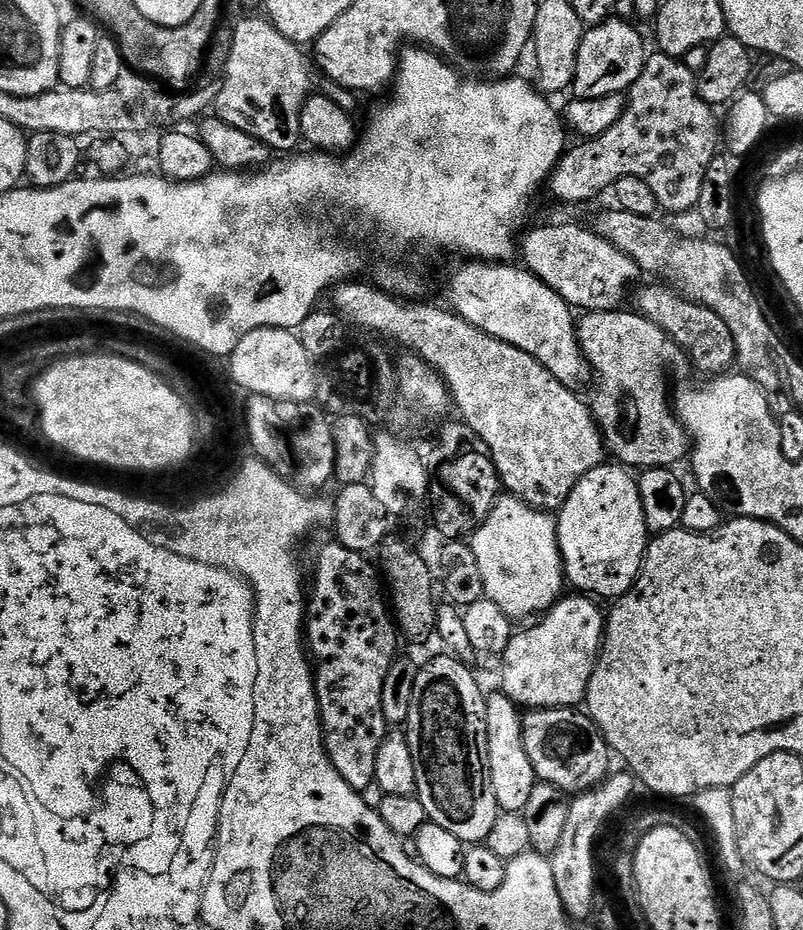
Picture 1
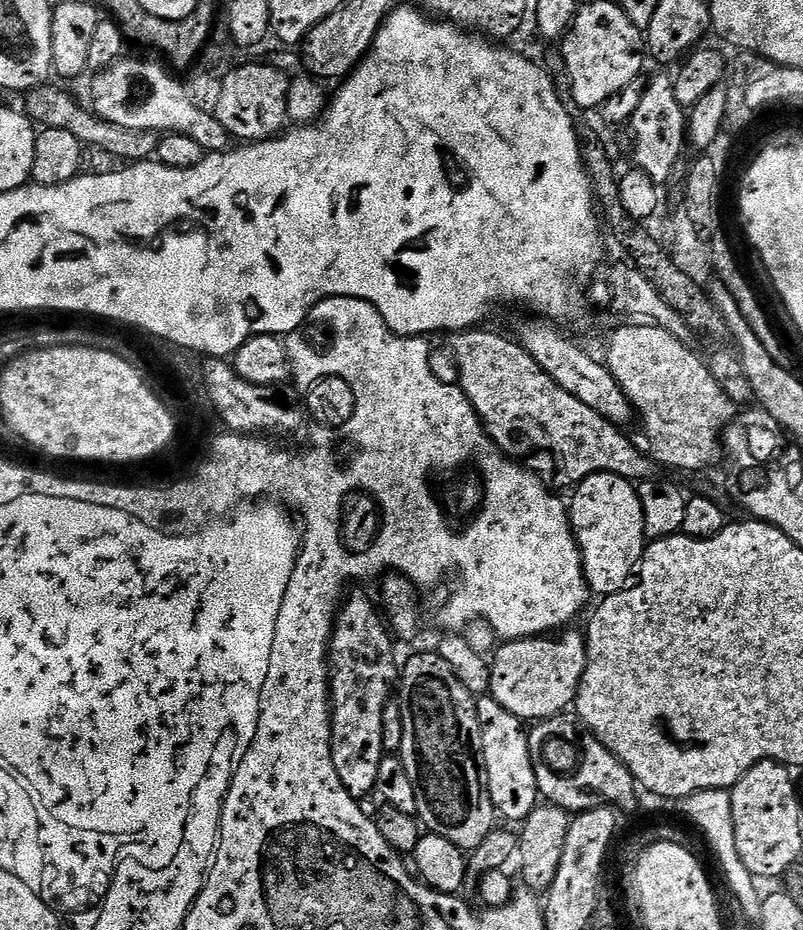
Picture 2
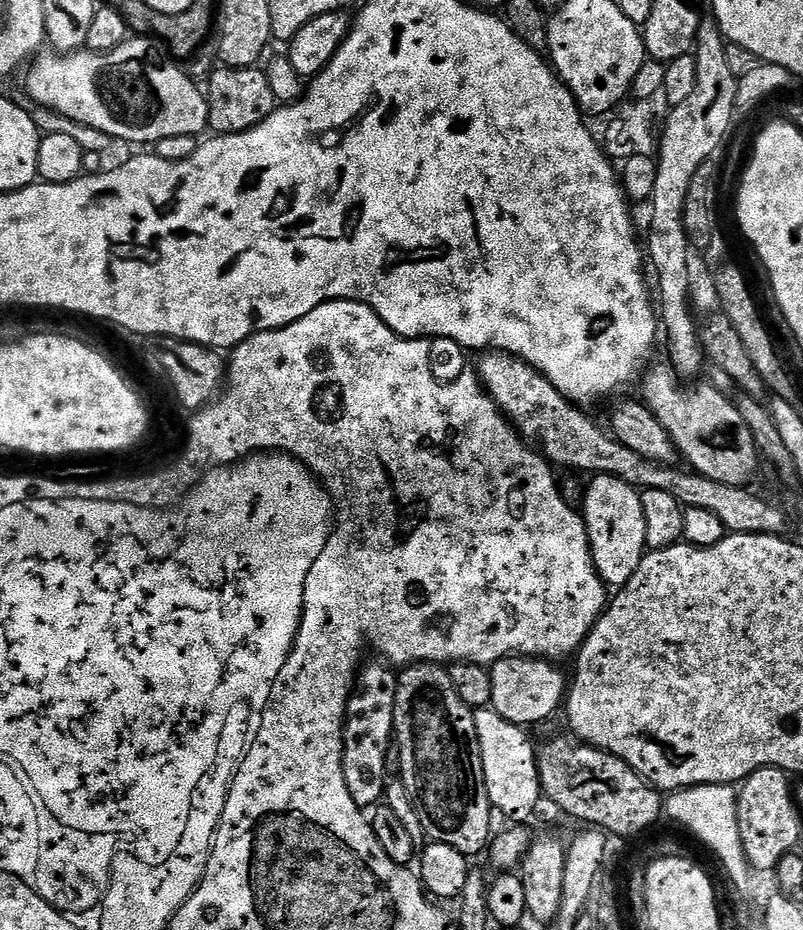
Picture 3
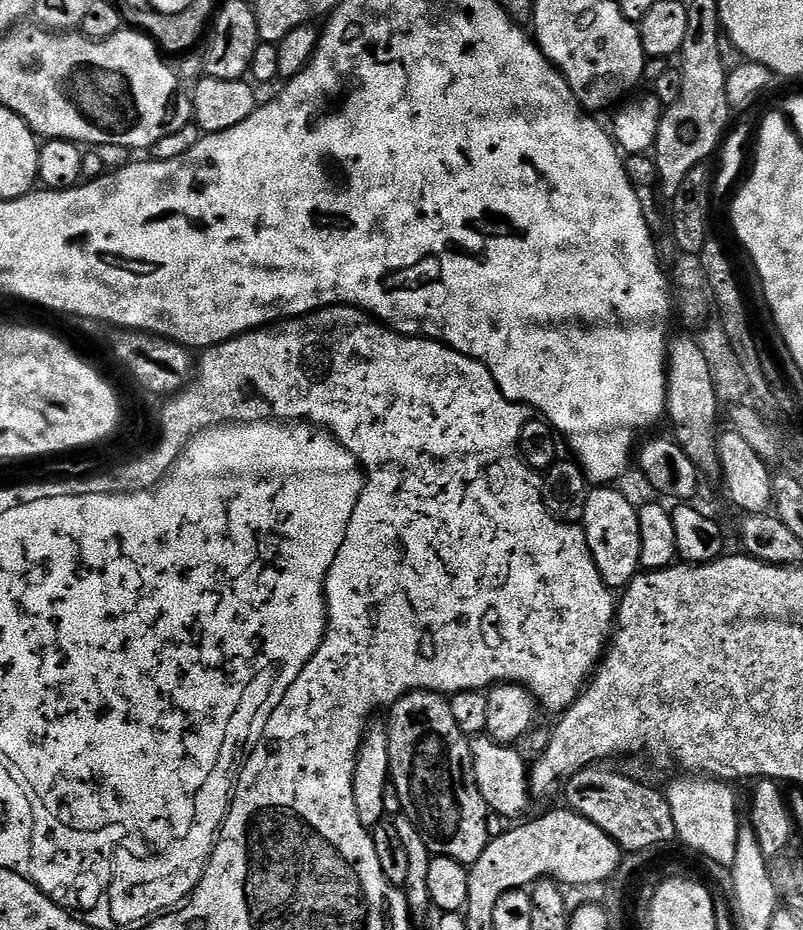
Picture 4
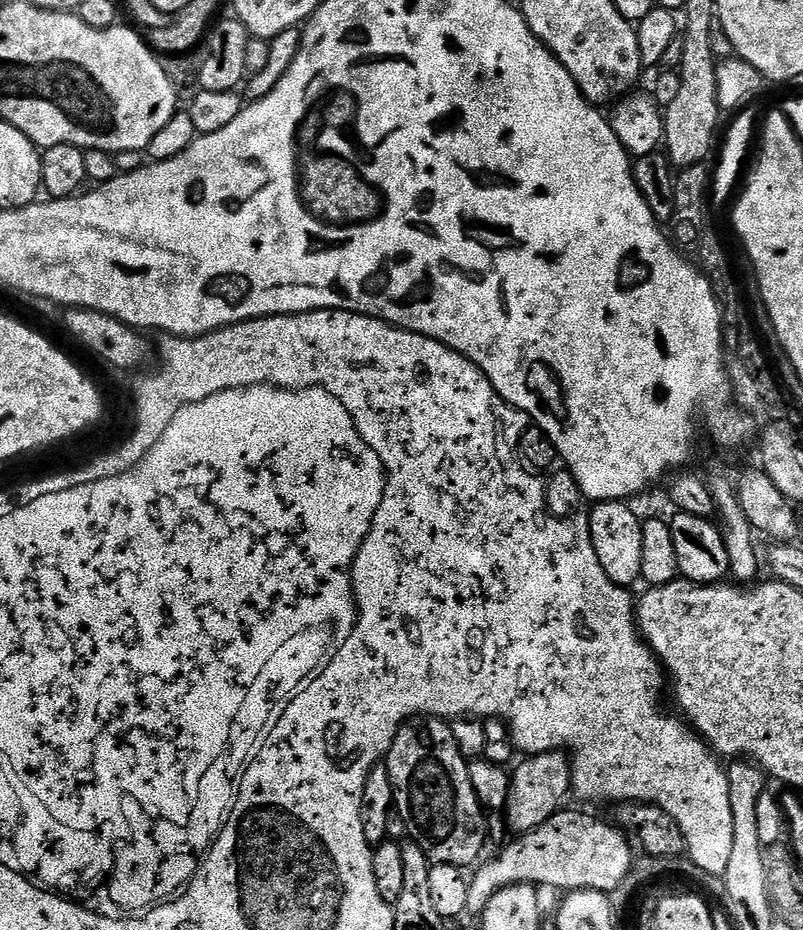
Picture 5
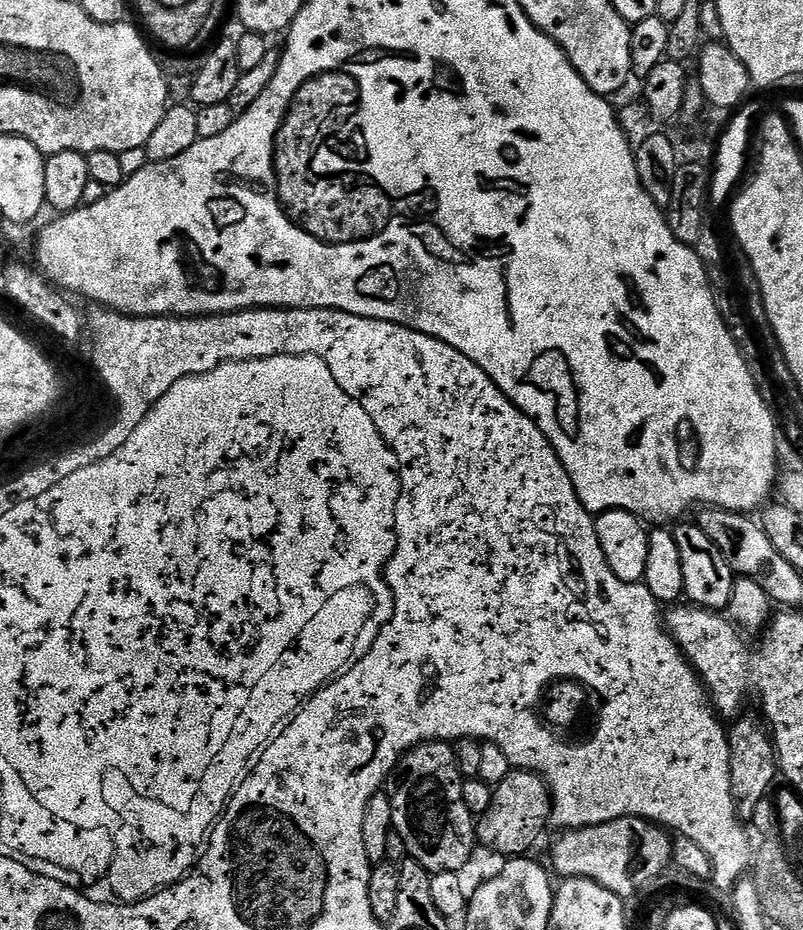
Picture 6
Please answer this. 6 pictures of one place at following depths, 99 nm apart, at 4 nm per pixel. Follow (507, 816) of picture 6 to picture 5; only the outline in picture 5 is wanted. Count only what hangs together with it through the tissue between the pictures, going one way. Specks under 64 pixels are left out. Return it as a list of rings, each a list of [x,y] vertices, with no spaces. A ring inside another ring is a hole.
[[[563,751],[543,752],[521,760],[524,761],[520,765],[517,763],[510,772],[512,782],[506,809],[508,824],[516,834],[533,832],[555,812],[561,811],[565,807],[564,799],[570,796],[572,786],[572,765]]]

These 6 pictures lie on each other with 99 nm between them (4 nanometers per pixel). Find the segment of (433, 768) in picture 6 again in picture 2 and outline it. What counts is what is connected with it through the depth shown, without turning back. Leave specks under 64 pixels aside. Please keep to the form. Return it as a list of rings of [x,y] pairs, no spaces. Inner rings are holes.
[[[436,650],[414,653],[405,664],[403,661],[398,676],[398,755],[414,785],[416,816],[431,835],[450,838],[454,846],[471,854],[498,824],[484,769],[473,752],[480,746],[477,697],[462,686],[449,663]]]

